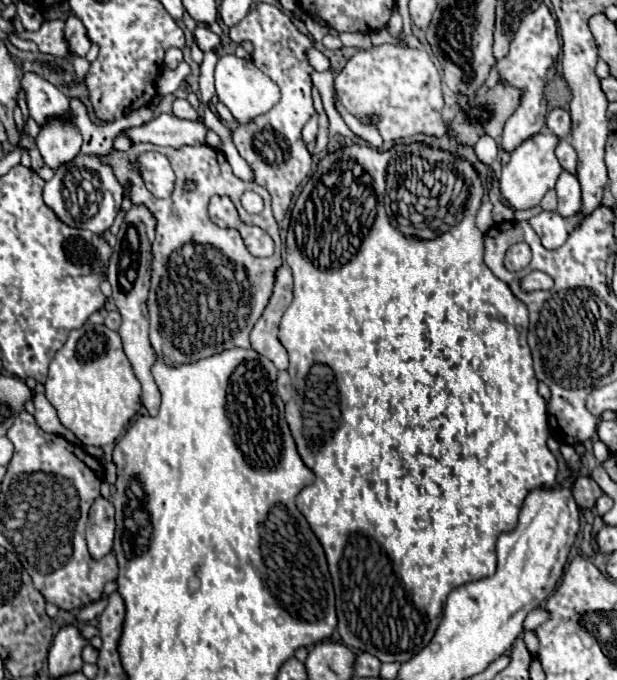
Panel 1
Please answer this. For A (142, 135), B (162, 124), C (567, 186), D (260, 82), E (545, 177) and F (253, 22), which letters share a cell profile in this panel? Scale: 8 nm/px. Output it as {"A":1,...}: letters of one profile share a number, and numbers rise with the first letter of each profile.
{"A":1,"B":1,"C":2,"D":3,"E":4,"F":5}

